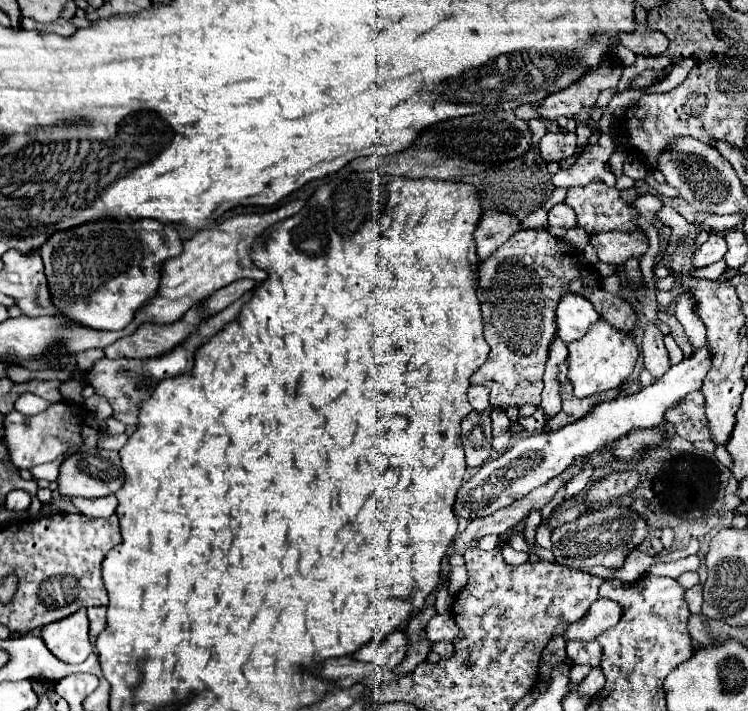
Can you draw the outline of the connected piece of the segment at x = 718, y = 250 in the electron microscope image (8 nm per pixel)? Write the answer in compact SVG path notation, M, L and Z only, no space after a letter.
M711 234L709 240L693 254L691 258L693 268L705 268L713 262L719 262L725 256L725 250L727 250L725 238L721 234Z

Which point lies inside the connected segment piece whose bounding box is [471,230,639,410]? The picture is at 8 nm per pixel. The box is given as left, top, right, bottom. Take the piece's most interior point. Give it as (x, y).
(520, 284)

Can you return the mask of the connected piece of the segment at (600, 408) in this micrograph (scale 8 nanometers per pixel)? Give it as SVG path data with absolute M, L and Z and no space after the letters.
M707 346L695 348L689 358L683 358L679 364L671 366L659 380L639 390L637 394L623 396L611 402L601 402L581 420L569 426L563 426L557 432L521 438L519 442L515 442L513 448L503 452L499 458L485 462L475 476L463 482L463 486L457 490L457 498L453 504L455 516L467 518L467 520L473 520L475 516L485 518L495 510L501 510L513 504L515 500L523 498L537 486L547 484L551 478L559 476L567 466L571 466L571 462L577 456L589 456L595 450L601 450L603 446L617 442L633 428L649 428L649 426L663 424L665 410L679 404L683 396L699 390L709 368L711 368L711 356Z

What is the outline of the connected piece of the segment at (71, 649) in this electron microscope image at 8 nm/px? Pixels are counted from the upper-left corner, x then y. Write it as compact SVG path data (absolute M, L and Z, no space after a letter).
M77 610L69 618L43 626L41 638L45 640L51 654L67 664L79 664L93 652L85 610Z

